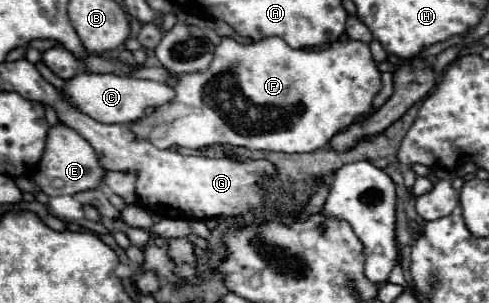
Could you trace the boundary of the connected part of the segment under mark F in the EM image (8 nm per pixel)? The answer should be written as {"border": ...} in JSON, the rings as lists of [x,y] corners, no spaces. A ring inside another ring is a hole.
{"border":[[[222,38],[208,72],[180,76],[176,100],[138,118],[130,124],[130,130],[138,140],[146,140],[156,148],[170,148],[176,144],[198,150],[212,144],[232,144],[250,150],[314,152],[324,148],[332,136],[346,130],[358,116],[368,112],[380,86],[380,72],[372,60],[370,48],[358,40],[336,40],[324,50],[294,50],[282,38],[264,38],[250,44]]]}

